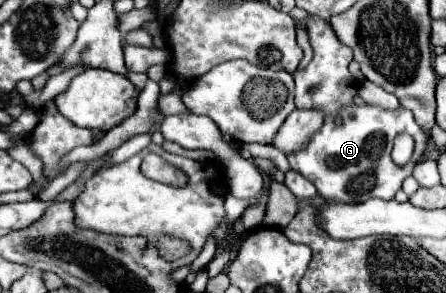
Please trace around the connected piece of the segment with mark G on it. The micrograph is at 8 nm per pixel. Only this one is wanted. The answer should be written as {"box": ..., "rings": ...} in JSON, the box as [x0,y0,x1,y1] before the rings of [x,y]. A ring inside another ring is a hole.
{"box":[286,103,430,203],"rings":[[[368,103],[348,105],[338,111],[338,117],[342,119],[340,127],[334,125],[334,117],[336,115],[328,115],[324,119],[324,125],[310,137],[306,147],[286,155],[290,169],[306,175],[306,179],[314,183],[318,195],[324,199],[342,203],[360,203],[372,197],[394,199],[396,191],[402,187],[402,181],[412,175],[414,165],[424,155],[430,135],[414,121],[414,115],[404,107],[390,111]],[[398,133],[408,133],[416,141],[412,161],[406,167],[396,167],[390,159],[390,149]]]}

